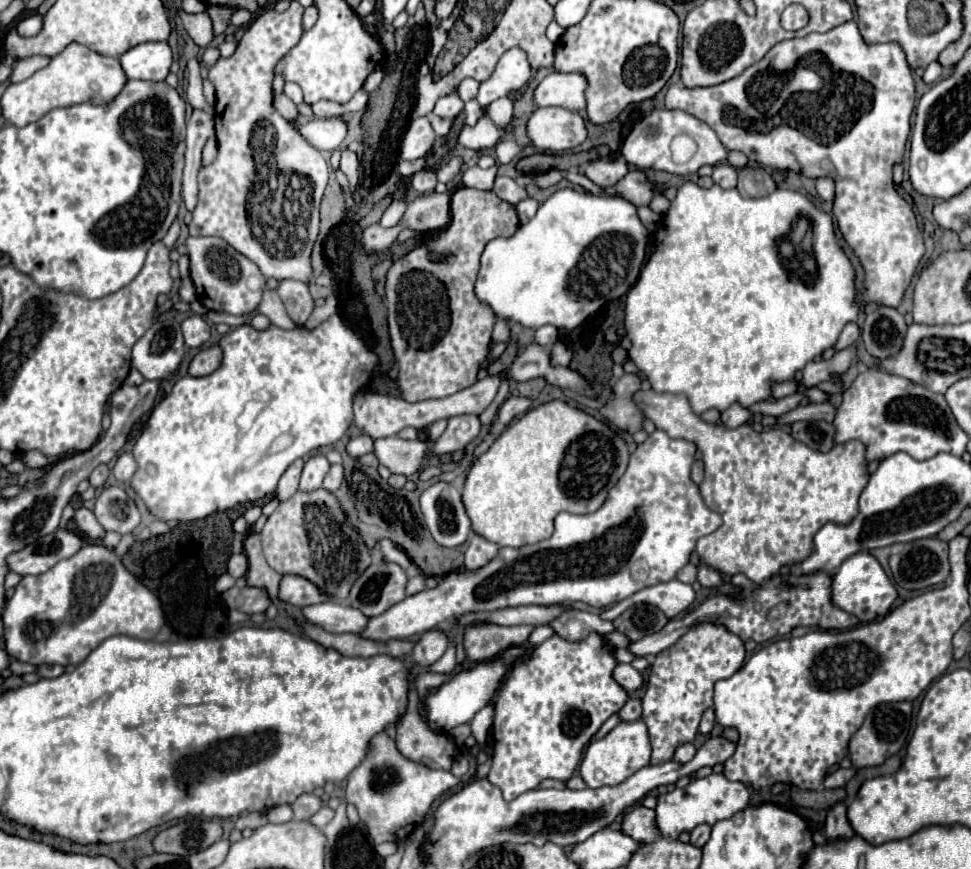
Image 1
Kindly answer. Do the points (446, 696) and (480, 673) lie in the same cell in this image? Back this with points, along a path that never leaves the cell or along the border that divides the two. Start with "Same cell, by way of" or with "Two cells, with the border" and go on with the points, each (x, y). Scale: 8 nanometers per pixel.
Same cell, by way of (462, 684)

